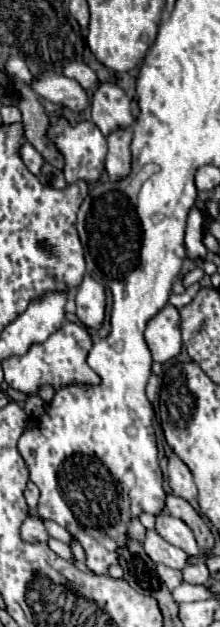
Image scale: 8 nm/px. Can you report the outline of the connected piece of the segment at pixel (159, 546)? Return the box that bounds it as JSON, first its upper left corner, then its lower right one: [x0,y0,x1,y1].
[142,529,188,571]

